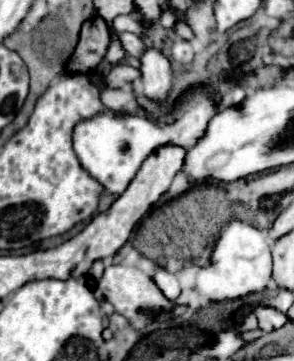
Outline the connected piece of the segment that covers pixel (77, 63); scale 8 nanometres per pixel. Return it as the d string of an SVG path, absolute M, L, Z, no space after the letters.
M86 21L80 43L68 61L68 73L92 73L110 45L110 29L104 21Z

